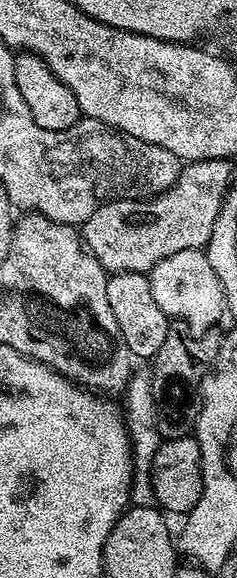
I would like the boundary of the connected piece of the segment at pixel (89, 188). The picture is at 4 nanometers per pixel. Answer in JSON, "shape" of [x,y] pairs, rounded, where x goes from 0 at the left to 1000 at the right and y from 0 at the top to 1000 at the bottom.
{"shape":[[[359,201],[274,225],[177,221],[169,249],[177,277],[160,284],[160,298],[177,298],[219,315],[228,329],[245,329],[236,336],[380,336],[397,343],[397,360],[418,360],[468,343],[654,343],[662,336],[713,329],[759,310],[768,280],[730,263],[709,263],[662,249],[608,247],[570,235]]]}

